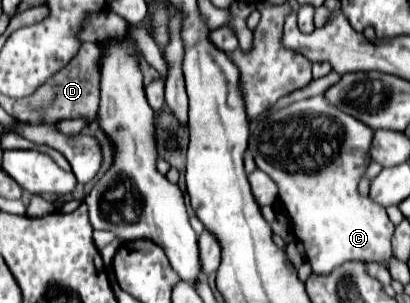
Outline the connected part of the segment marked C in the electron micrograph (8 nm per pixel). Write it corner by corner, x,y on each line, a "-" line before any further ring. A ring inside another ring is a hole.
324,96
300,100
288,108
282,108
280,112
260,116
250,134
248,150
252,152
256,166
278,184
280,200
292,220
294,236
304,242
306,258
312,264
314,274
328,274
346,260
378,262
388,268
388,262
392,258
390,240
394,234
394,224
380,204
372,202
368,196
358,194
360,176
370,164
370,142
372,128
330,106

